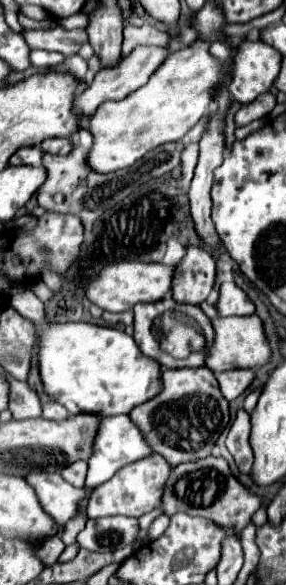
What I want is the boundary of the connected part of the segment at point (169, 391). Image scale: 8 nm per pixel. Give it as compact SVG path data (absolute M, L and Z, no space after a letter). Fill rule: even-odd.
M208 367L164 369L162 381L164 389L160 395L132 409L130 419L144 433L148 445L152 445L152 449L160 453L172 467L208 457L220 433L230 423L228 401L220 393L216 375Z

